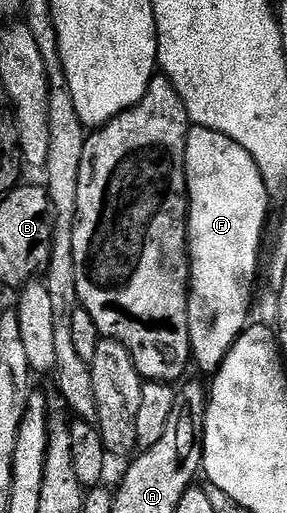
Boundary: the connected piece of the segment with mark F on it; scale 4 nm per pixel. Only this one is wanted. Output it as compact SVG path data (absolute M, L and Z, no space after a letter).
M191 127L186 136L186 195L190 201L190 210L186 221L188 233L188 247L190 250L190 297L188 298L188 334L190 335L190 355L195 365L199 364L207 374L217 372L222 364L223 358L228 354L228 350L238 341L241 332L245 332L248 321L252 316L252 298L250 302L250 291L254 288L254 275L258 272L258 251L262 248L262 230L266 226L266 211L270 208L271 193L266 191L266 183L248 150L244 146L236 146L232 138L224 138L216 130L207 128Z

